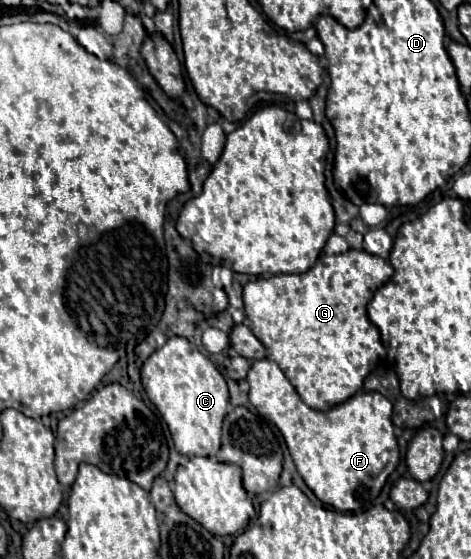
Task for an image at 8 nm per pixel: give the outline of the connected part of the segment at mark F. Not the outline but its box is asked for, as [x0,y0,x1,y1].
[248,359,400,511]

